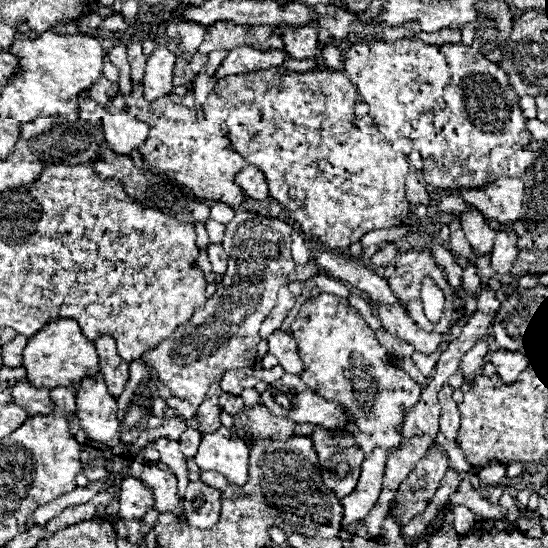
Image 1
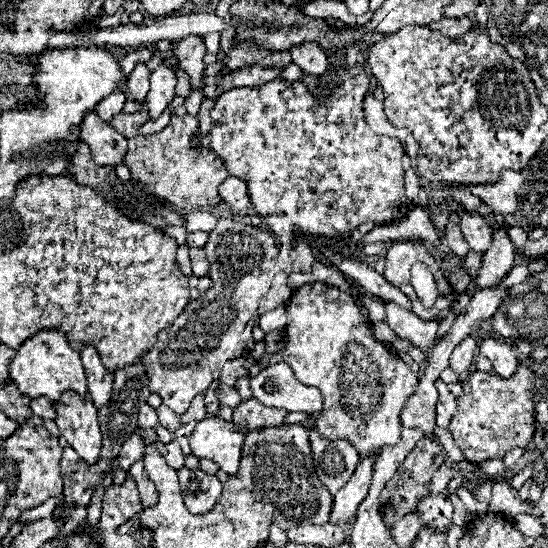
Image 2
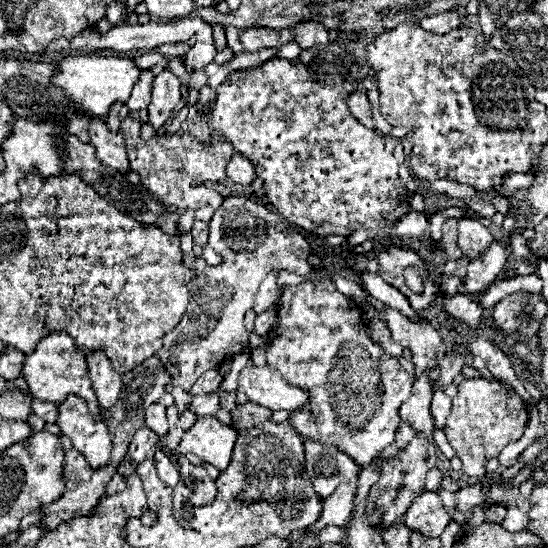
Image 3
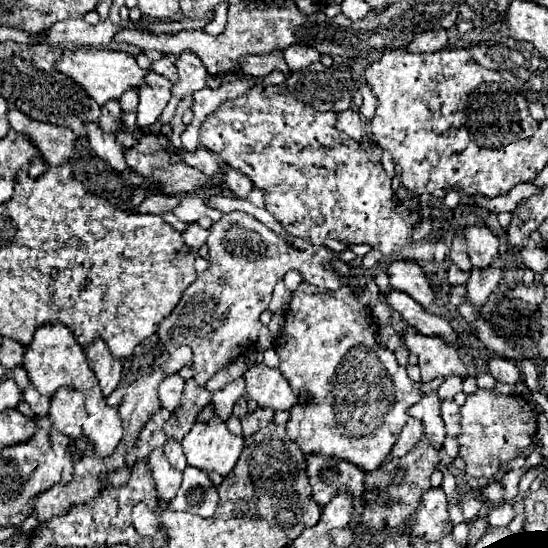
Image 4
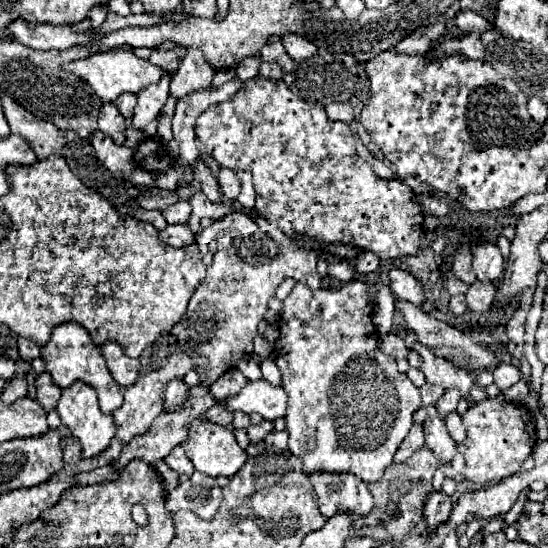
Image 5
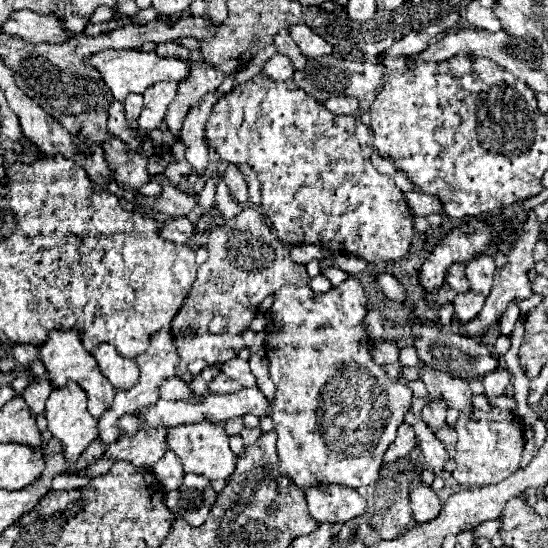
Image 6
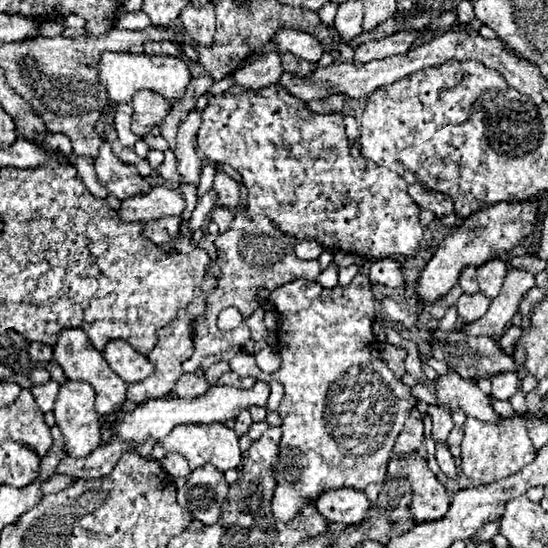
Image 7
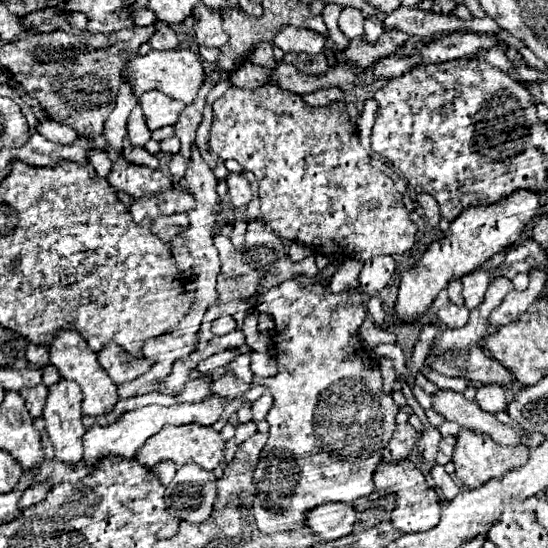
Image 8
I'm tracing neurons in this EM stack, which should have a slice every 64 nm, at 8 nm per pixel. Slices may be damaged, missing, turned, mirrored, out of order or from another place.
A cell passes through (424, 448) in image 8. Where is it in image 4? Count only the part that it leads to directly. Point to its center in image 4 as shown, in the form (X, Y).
(453, 384)

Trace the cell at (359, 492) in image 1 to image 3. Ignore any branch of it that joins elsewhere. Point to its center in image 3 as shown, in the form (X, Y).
(338, 507)

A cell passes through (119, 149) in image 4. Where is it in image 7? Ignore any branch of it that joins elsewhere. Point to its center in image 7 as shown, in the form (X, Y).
(122, 181)

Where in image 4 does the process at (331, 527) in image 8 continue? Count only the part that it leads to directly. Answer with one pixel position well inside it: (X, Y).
(330, 477)

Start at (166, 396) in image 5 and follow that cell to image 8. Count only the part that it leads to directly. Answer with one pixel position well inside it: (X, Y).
(196, 389)

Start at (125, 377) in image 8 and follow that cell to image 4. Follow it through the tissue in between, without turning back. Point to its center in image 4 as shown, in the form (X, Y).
(108, 372)

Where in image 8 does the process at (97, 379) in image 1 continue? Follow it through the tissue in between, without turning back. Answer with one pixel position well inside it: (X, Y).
(63, 407)

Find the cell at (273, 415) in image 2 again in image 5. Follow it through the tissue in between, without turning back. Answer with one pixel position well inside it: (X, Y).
(256, 432)

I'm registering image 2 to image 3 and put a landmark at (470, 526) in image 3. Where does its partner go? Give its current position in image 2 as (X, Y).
(476, 528)

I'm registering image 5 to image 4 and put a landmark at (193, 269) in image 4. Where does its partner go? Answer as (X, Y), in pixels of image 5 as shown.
(202, 271)

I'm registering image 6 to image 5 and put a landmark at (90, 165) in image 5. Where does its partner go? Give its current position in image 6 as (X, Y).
(99, 162)

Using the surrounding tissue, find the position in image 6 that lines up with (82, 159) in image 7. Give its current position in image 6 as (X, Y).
(91, 155)

